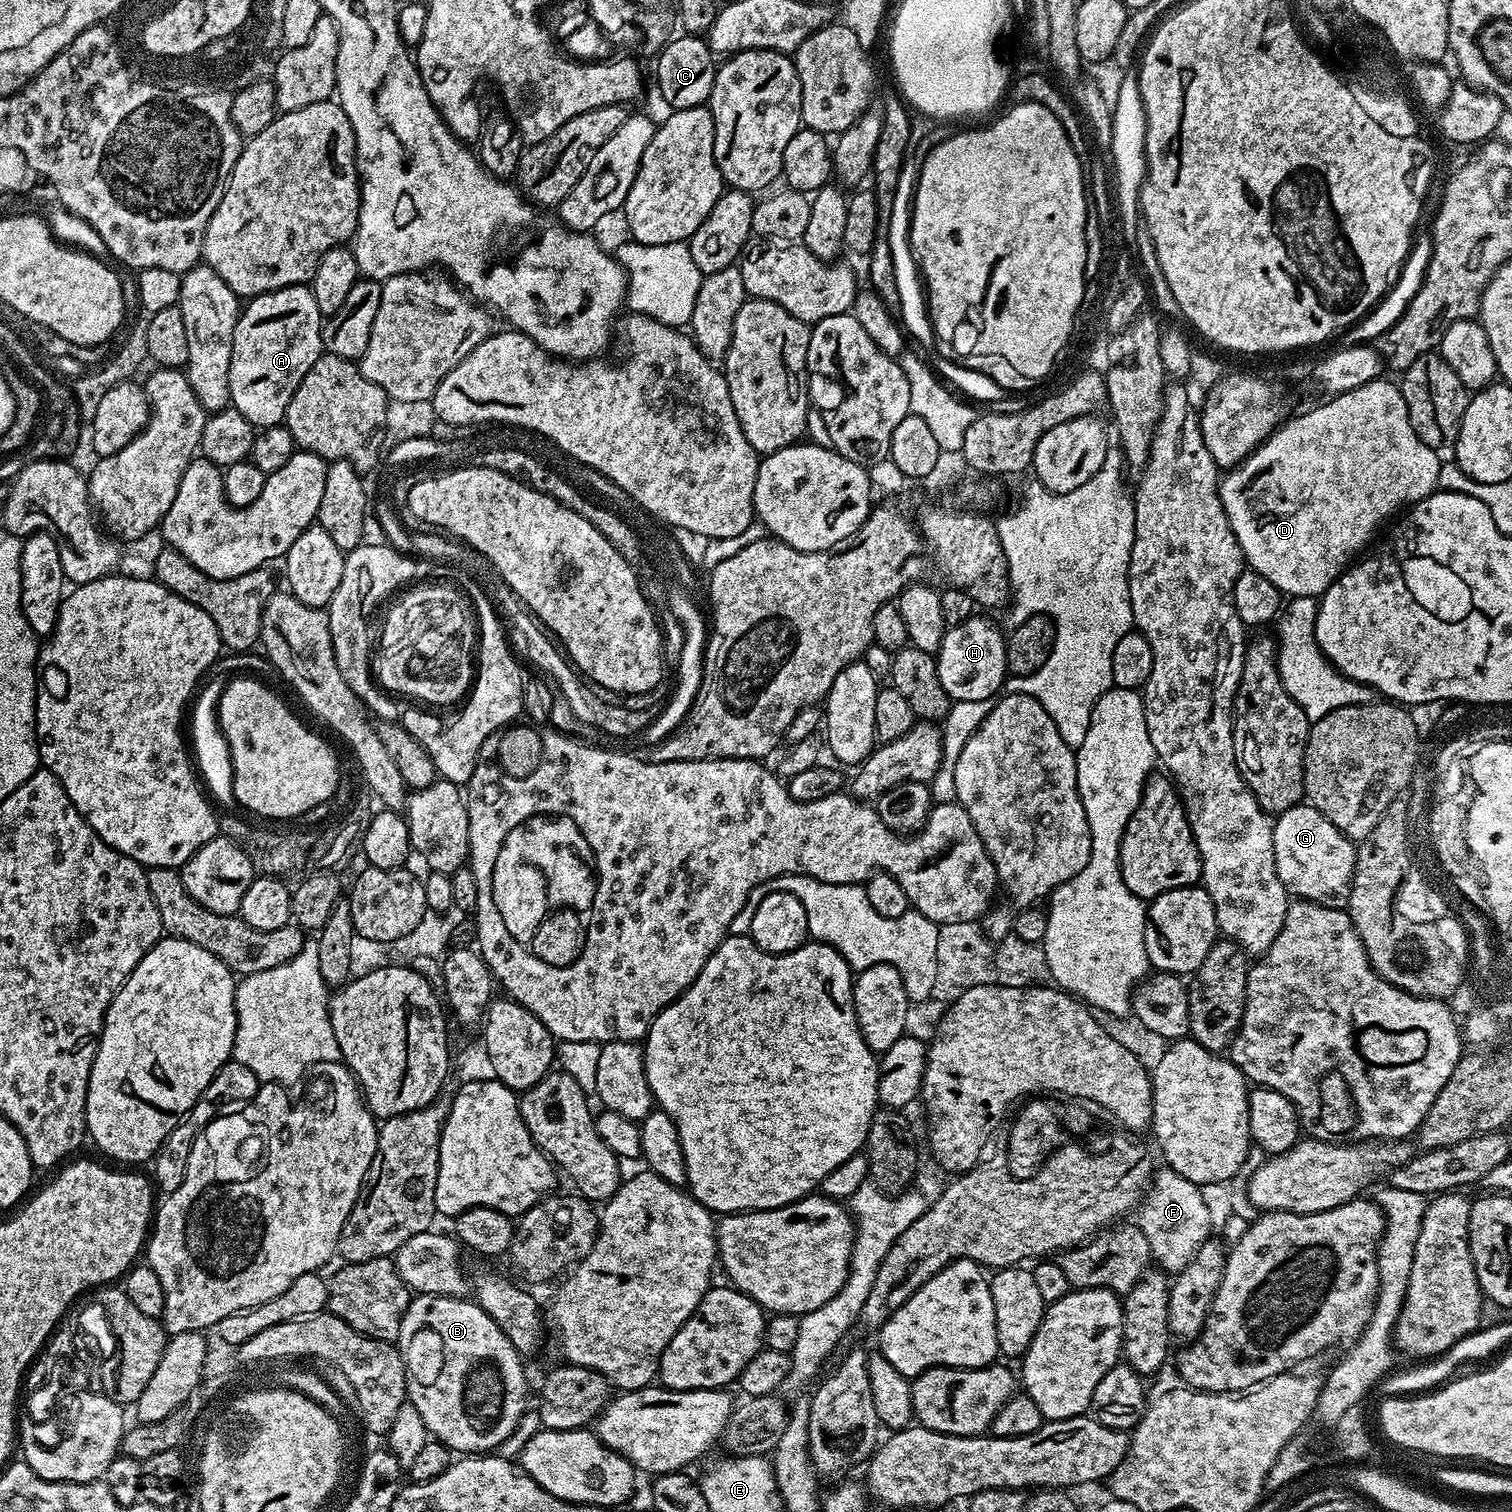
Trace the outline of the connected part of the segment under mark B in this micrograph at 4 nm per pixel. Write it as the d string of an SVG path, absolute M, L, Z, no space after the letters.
M413 1295L408 1301L408 1309L400 1323L398 1347L400 1357L404 1360L406 1390L408 1391L407 1403L412 1404L414 1410L418 1410L418 1418L422 1418L424 1431L433 1441L440 1441L456 1454L488 1454L493 1450L499 1449L500 1444L510 1438L526 1411L526 1405L524 1405L524 1368L520 1365L522 1357L519 1352L514 1350L510 1338L506 1338L506 1334L502 1334L502 1330L498 1330L496 1323L480 1309L479 1304L471 1299L457 1298L455 1296Z

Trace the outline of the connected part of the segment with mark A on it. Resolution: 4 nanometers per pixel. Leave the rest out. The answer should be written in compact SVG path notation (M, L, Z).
M311 287L280 288L276 292L263 292L260 296L251 297L243 305L240 321L234 330L234 346L228 371L231 407L237 408L257 429L283 425L286 406L290 406L294 390L298 390L302 378L306 378L310 366L318 362L323 352L322 317L318 302L314 302Z

